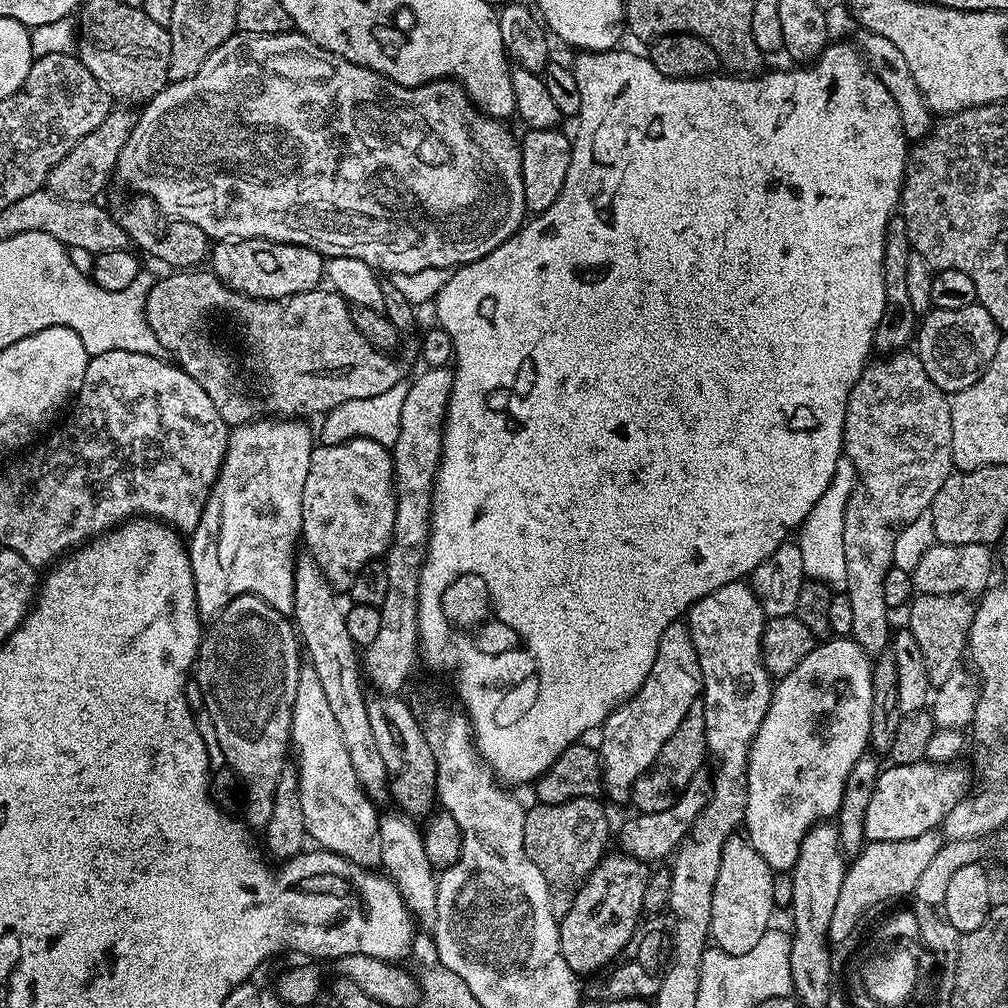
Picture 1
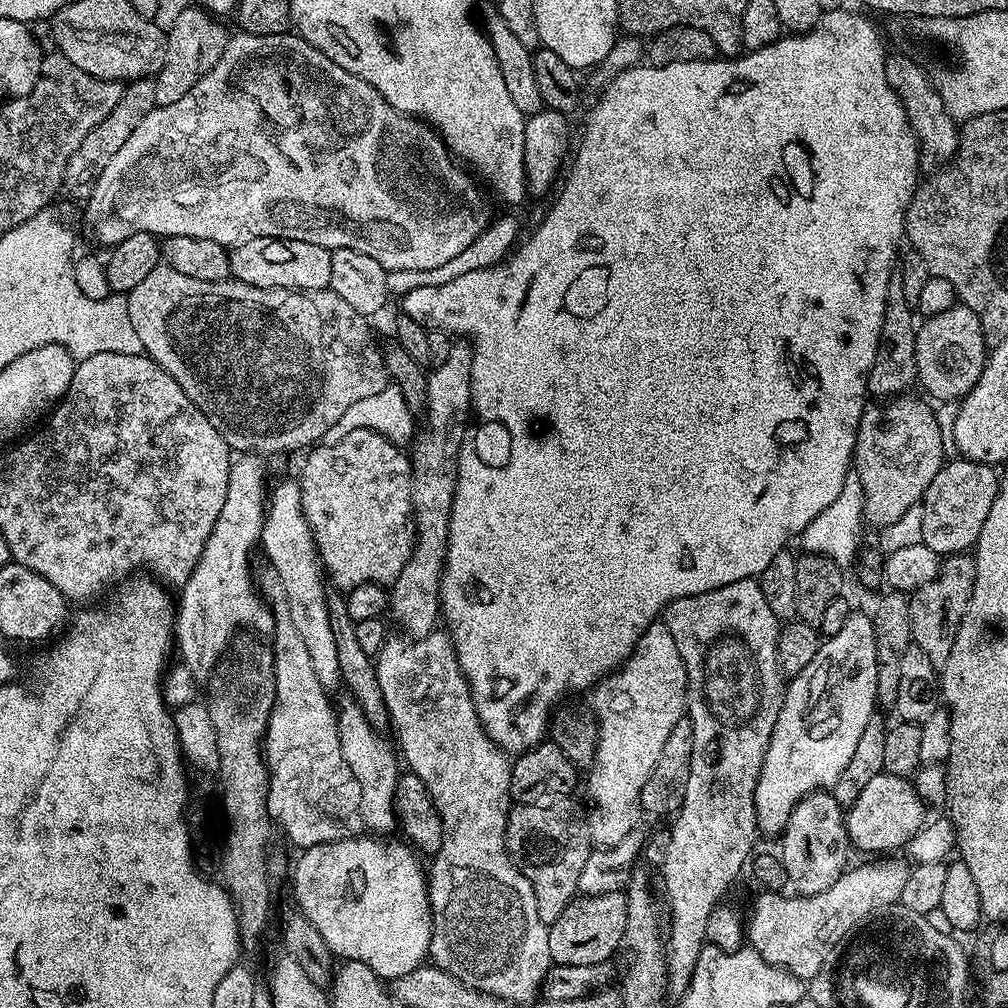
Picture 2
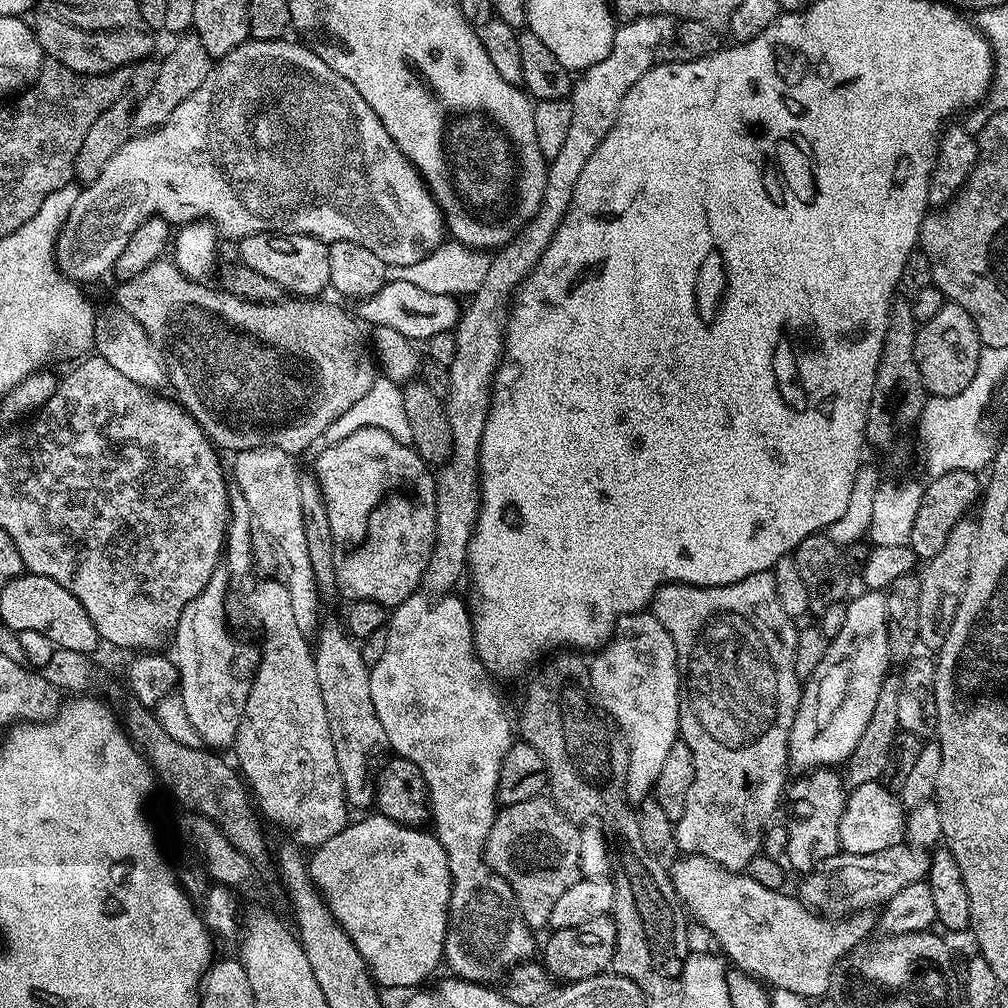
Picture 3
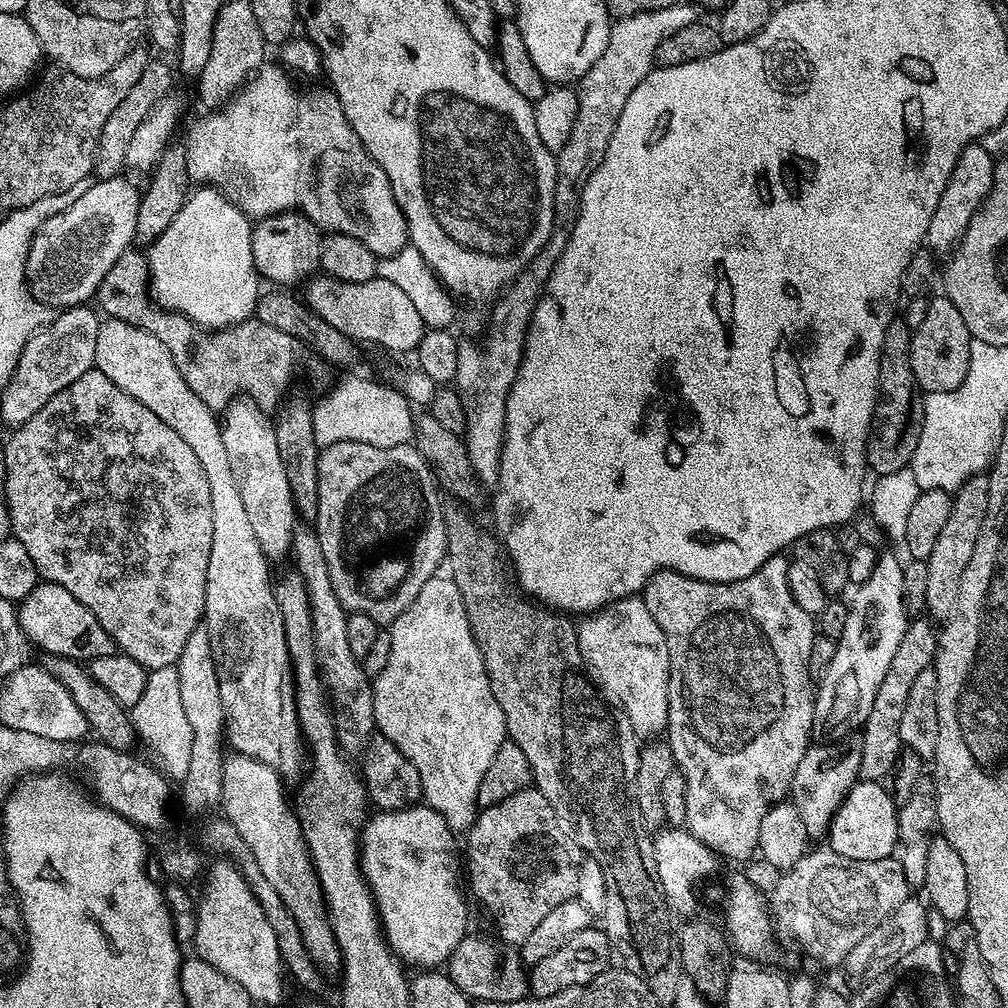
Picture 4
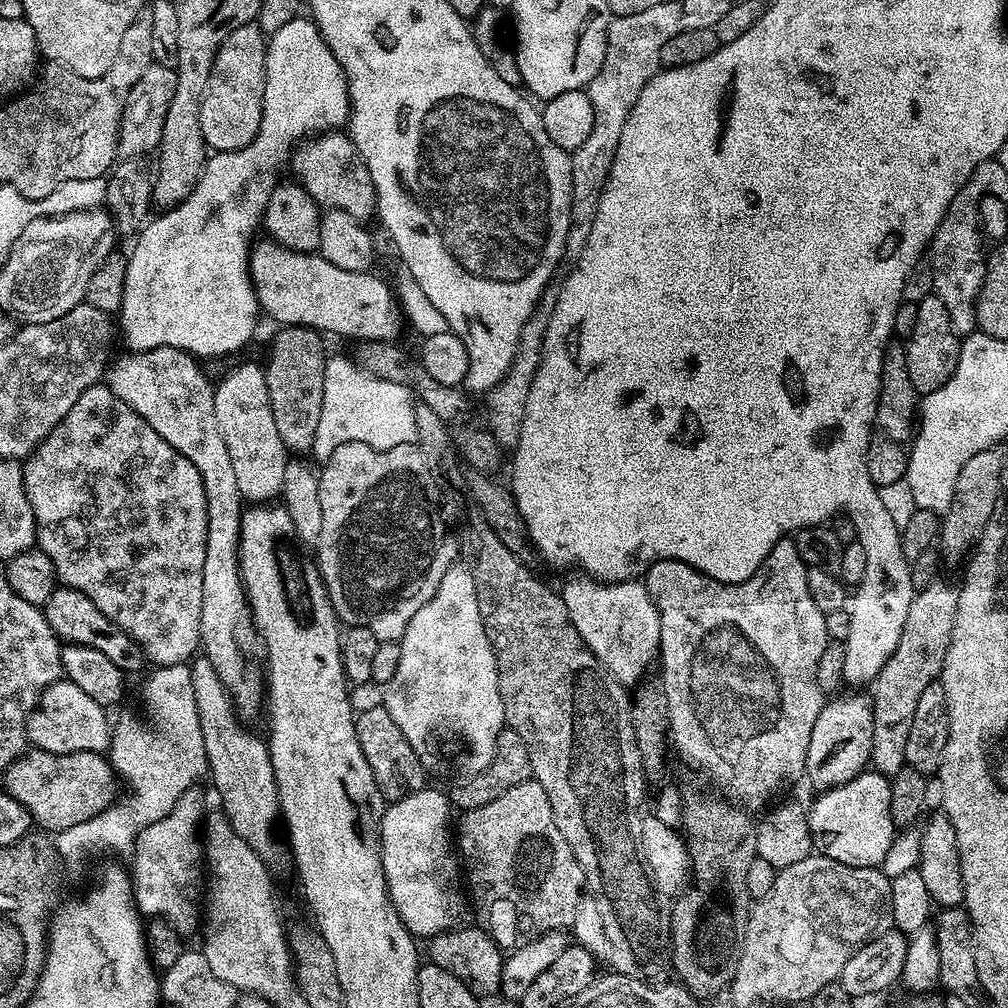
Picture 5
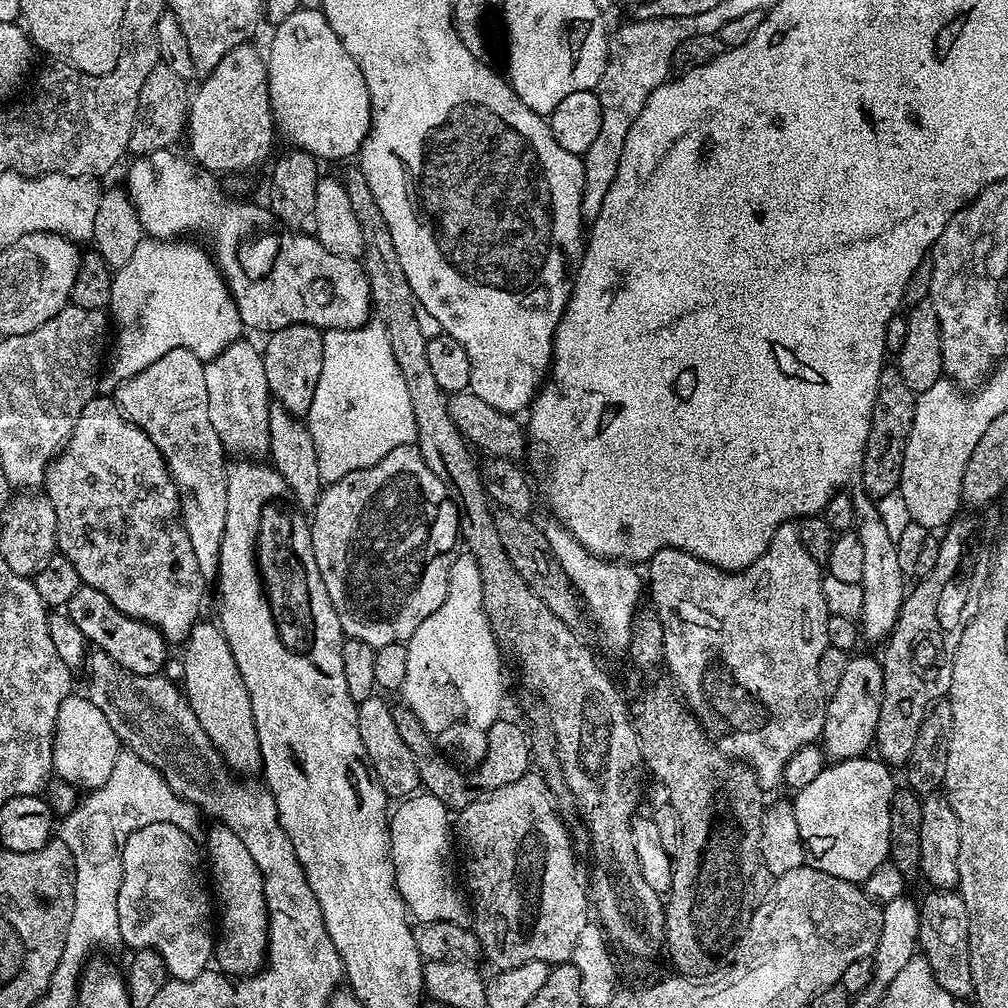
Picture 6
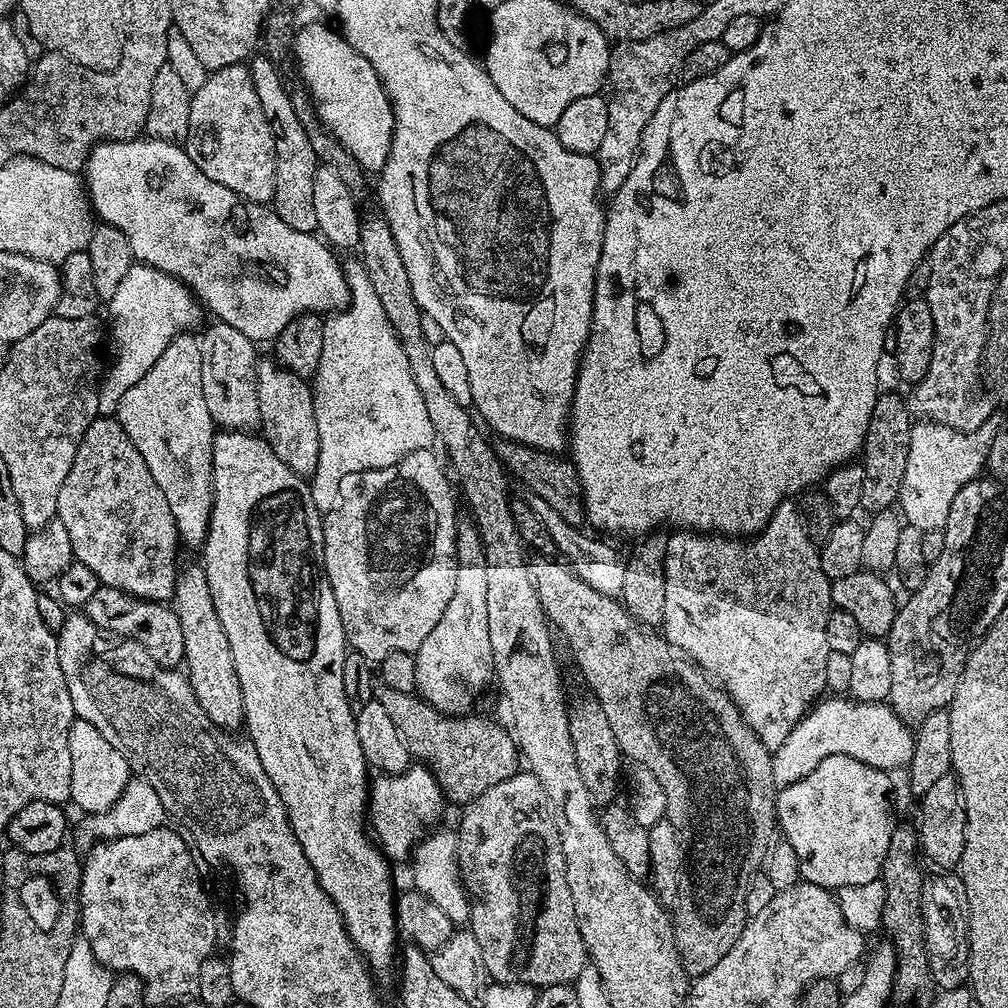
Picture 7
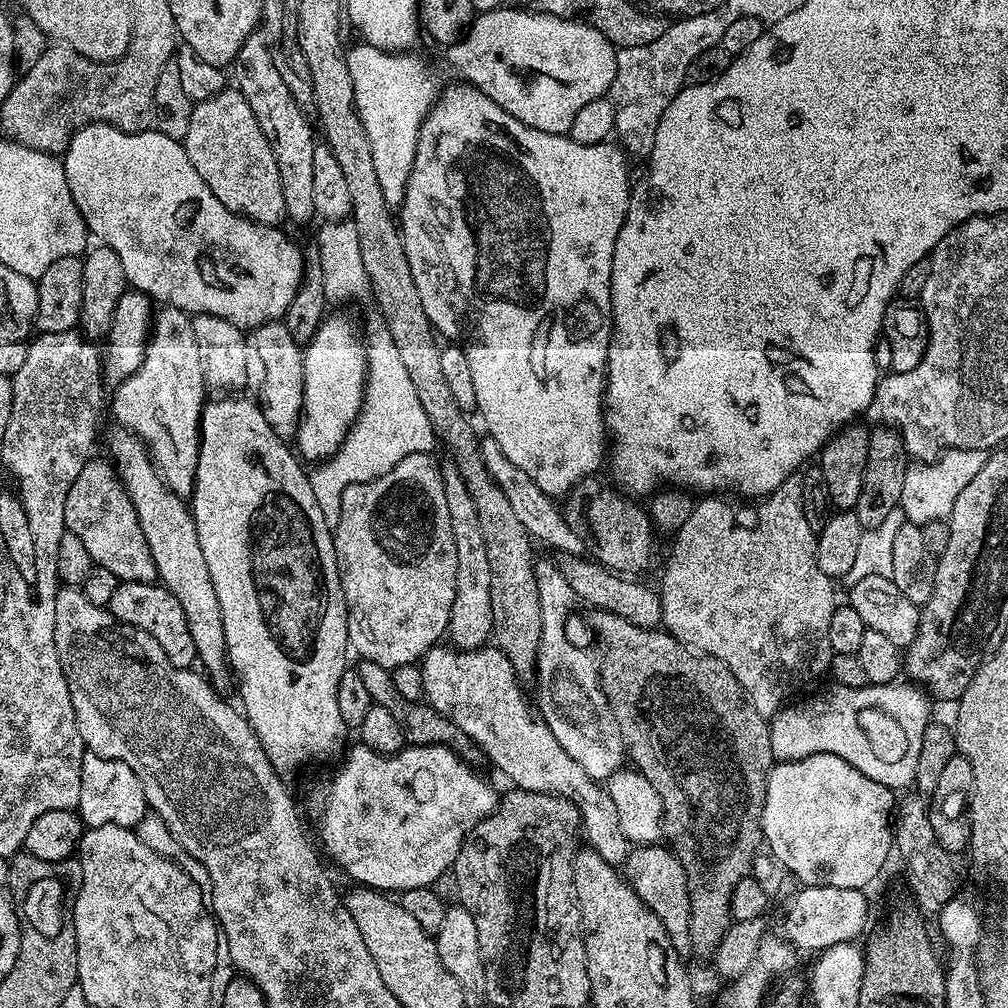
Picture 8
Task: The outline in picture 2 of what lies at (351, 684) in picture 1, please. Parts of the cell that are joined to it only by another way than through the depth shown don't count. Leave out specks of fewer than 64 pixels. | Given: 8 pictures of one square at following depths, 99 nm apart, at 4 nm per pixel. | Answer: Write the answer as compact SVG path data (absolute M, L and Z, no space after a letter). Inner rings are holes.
M295 479L284 480L273 488L271 485L266 496L259 547L262 552L264 548L272 563L269 564L271 571L282 582L282 590L286 590L290 622L294 622L294 630L298 630L306 651L310 653L310 662L314 666L314 674L318 674L318 682L322 682L325 690L332 690L342 679L338 666L338 646L334 646L334 634L330 631L329 615L326 614L326 574L322 569L320 556L316 553L316 539L312 537L312 531L304 517L300 485Z

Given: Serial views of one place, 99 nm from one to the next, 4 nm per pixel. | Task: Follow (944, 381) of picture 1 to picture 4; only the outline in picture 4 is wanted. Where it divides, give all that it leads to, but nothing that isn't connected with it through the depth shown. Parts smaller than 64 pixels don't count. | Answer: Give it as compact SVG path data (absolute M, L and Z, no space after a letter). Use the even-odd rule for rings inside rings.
M936 295L929 299L926 318L917 329L912 330L910 342L910 366L914 370L916 385L924 394L952 392L962 386L970 370L970 346L973 342L970 330L966 330L966 322L962 322L958 306L954 306L954 302L950 302L947 296Z

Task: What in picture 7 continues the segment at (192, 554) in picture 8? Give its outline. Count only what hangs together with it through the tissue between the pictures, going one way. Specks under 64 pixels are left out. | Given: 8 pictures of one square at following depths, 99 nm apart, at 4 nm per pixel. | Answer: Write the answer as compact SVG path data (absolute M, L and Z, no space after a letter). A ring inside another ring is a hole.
M199 563L188 564L176 574L174 596L170 601L182 625L182 638L186 638L183 667L198 706L206 710L206 718L214 726L229 730L239 729L244 723L242 706L242 682L238 682L238 670L234 670L234 654L230 654L230 638L222 630L222 618L214 610L214 598L210 598L210 582Z

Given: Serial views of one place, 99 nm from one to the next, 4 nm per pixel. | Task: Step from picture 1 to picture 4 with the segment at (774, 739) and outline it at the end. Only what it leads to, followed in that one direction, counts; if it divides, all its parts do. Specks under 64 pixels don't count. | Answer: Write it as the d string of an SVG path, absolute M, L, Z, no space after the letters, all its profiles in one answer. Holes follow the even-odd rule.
M888 552L885 556L883 553L872 571L870 587L857 591L860 593L856 601L848 604L846 630L842 630L842 638L836 641L834 662L830 662L816 688L812 730L821 741L843 740L863 729L866 718L870 718L870 706L874 706L878 686L882 686L882 677L910 623L910 615L904 608L903 570L902 560L894 553Z

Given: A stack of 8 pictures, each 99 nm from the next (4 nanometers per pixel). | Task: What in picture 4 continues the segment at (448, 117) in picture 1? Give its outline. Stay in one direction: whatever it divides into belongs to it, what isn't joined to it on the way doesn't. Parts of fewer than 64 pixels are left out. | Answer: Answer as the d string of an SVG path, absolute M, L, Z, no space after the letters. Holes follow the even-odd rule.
M271 62L265 63L227 104L209 111L207 114L204 114L208 116L193 122L192 129L188 132L188 142L186 141L189 181L195 182L200 186L215 186L219 188L228 199L236 203L250 218L273 216L279 212L301 212L303 216L313 220L325 233L341 232L352 238L358 238L377 258L398 254L409 243L408 223L404 217L404 211L400 209L398 202L392 196L390 178L386 178L382 166L378 166L378 162L366 150L366 146L358 138L358 134L354 134L354 130L342 110L336 93L331 90L325 90L325 92L304 92L299 96L296 93L295 86L292 85L291 78L293 79L293 77L283 67L280 68L275 68ZM123 175L112 176L108 180L93 182L90 190L78 198L65 212L54 214L42 222L28 247L28 257L24 267L24 278L29 292L35 300L51 306L56 310L84 306L96 295L96 287L106 278L106 270L118 262L123 252L129 251L135 241L135 222L138 219L138 208L141 189L135 188Z

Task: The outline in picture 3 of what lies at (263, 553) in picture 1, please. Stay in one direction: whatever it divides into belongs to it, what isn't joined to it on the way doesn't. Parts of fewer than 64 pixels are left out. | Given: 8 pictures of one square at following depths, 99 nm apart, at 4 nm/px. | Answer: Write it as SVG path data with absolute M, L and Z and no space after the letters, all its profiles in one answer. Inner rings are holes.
M217 570L213 573L202 594L198 594L198 598L194 598L188 603L186 610L182 610L182 618L178 618L176 633L170 641L170 657L177 668L178 695L182 706L186 706L186 718L190 718L190 726L194 726L201 745L212 750L231 749L235 745L236 727L240 724L240 715L244 713L258 663L257 649L252 649L248 644L235 644L228 633L230 617L226 607L226 593L229 588L229 581L223 571Z

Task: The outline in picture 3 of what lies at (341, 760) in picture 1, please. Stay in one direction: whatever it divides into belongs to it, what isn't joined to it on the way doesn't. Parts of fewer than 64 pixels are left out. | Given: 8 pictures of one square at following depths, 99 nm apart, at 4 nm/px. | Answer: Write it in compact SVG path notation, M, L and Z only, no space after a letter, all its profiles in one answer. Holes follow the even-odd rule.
M233 495L230 511L227 513L222 551L222 564L230 577L226 607L229 617L245 616L250 623L257 624L264 635L264 649L261 647L258 652L252 689L246 698L244 713L240 715L240 724L236 727L235 763L263 819L273 820L278 827L285 828L297 845L315 850L330 838L334 838L334 834L341 832L350 823L350 805L344 798L342 774L338 770L338 758L334 758L334 742L330 742L330 726L326 722L326 706L322 706L322 694L318 690L318 674L312 661L314 652L310 647L309 637L304 636L302 630L298 630L298 626L295 625L286 586L280 583L279 579L259 580L252 573L252 540L254 541L254 529L250 506L246 506L244 496Z

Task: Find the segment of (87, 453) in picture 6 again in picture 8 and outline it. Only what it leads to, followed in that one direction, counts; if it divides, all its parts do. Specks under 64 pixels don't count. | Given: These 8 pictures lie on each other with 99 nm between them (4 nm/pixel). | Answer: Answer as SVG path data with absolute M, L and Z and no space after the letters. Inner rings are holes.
M89 458L82 466L70 494L66 494L65 529L74 534L86 546L93 565L110 570L121 582L157 583L158 577L150 546L146 546L146 534L138 522L138 514L130 502L128 492L120 483L117 469L107 459Z

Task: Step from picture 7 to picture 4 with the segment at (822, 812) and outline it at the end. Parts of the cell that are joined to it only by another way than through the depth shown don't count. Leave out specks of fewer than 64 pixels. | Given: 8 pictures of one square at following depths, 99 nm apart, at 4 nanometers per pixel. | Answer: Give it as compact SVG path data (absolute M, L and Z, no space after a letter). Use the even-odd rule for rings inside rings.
M860 780L853 784L842 806L832 815L832 824L828 828L826 837L827 847L842 854L842 858L855 860L877 860L893 855L900 840L897 811L898 806L884 789L883 783L875 780Z

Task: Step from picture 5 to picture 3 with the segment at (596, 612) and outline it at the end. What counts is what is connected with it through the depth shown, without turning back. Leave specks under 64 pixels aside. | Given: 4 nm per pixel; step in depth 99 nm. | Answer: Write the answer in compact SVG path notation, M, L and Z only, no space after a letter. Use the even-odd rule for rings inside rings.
M651 611L634 612L615 621L611 639L588 664L590 691L599 707L620 730L628 748L624 795L639 802L653 791L662 762L680 734L680 671L674 638Z

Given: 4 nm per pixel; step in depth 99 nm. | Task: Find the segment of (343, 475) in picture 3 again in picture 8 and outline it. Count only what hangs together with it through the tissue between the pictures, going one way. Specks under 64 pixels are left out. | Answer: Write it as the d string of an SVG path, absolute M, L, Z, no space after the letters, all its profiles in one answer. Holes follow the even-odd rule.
M427 452L410 454L410 458L402 458L394 470L382 474L382 478L346 486L340 517L332 534L348 611L351 651L389 670L416 664L431 648L437 647L445 639L450 610L454 606L458 553L454 546L454 530L450 530L450 513L446 511L442 468L439 463L436 465L434 457Z

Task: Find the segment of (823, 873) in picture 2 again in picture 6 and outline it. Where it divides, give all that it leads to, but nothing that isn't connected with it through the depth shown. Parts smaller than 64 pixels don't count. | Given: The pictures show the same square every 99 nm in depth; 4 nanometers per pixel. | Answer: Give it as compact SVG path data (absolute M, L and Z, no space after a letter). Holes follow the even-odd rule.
M853 655L846 662L846 670L834 694L827 697L824 710L824 734L822 752L829 761L854 760L865 755L867 748L873 747L878 726L878 714L882 714L882 690L884 689L884 666L872 656Z

